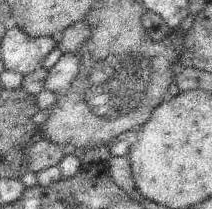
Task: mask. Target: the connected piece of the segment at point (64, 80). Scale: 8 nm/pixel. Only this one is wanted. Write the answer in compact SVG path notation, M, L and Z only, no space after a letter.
M64 53L58 63L48 71L44 90L56 93L58 99L66 95L72 81L78 76L79 61L79 53Z

